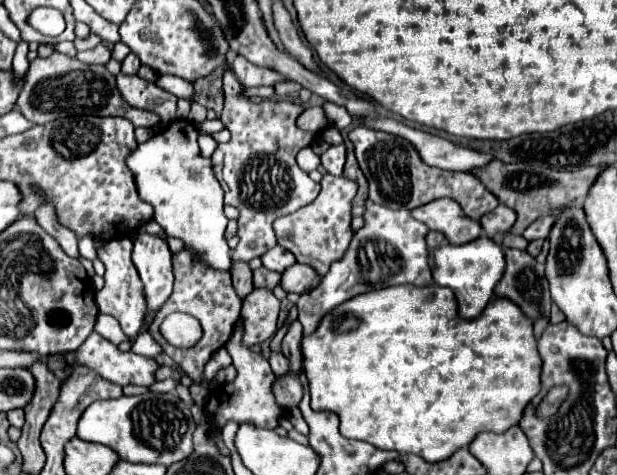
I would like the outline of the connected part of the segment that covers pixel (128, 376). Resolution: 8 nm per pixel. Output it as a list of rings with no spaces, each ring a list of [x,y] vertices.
[[[92,332],[86,342],[78,348],[78,352],[68,352],[66,354],[66,362],[74,364],[74,366],[88,366],[92,370],[96,370],[102,378],[120,384],[120,386],[128,386],[128,384],[136,384],[136,386],[152,386],[156,382],[156,370],[160,368],[160,364],[152,358],[134,354],[134,352],[120,352],[112,342],[108,342],[106,338],[102,338],[100,334]]]

